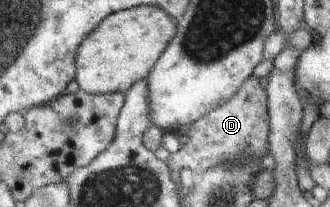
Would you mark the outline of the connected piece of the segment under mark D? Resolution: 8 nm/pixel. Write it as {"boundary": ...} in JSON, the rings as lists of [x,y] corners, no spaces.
{"boundary":[[[254,75],[238,89],[238,93],[222,105],[194,121],[188,133],[188,142],[165,162],[173,175],[182,169],[192,172],[194,179],[200,179],[210,167],[224,161],[240,161],[240,157],[256,157],[258,161],[269,153],[269,106],[267,94]]]}

